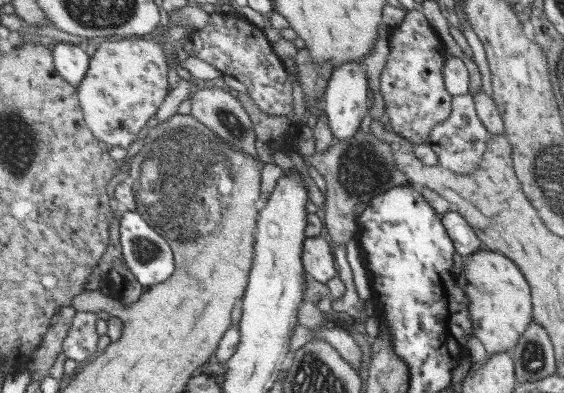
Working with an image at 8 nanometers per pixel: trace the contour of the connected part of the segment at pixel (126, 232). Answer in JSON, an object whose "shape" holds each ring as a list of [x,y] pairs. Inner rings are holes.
{"shape":[[[123,210],[119,236],[127,267],[144,289],[166,282],[176,272],[174,254],[172,254],[169,241],[159,230],[154,229],[152,225],[146,222],[138,212]]]}

